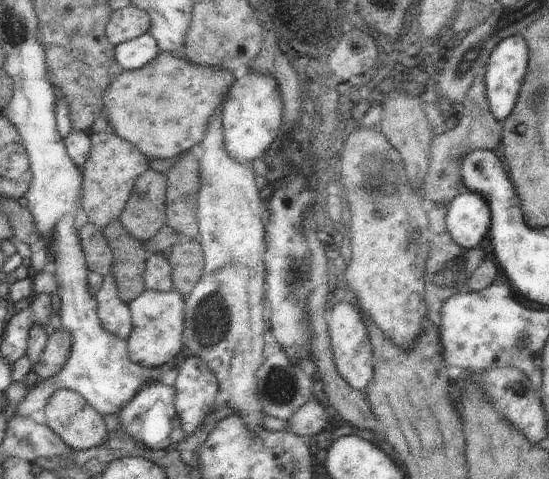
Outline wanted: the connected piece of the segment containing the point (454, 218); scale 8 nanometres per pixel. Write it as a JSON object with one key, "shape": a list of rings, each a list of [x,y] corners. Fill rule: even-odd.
{"shape":[[[466,189],[450,202],[445,224],[446,232],[461,248],[471,250],[479,247],[491,224],[489,205],[483,195]]]}

